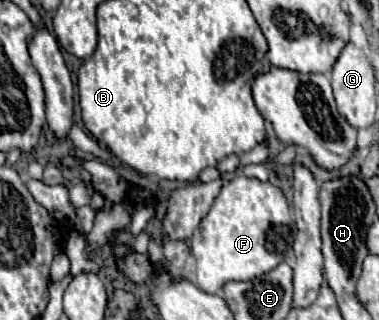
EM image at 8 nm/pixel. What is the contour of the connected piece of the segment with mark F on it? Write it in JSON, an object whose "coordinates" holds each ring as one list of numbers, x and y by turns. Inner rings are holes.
{"coordinates":[[234,177,214,199,208,215,200,221,190,251,196,259,196,283,206,293,218,293,228,281,252,281,262,273,272,271,288,257,294,241,294,219,282,191,256,177],[272,207,272,233,270,233]]}

